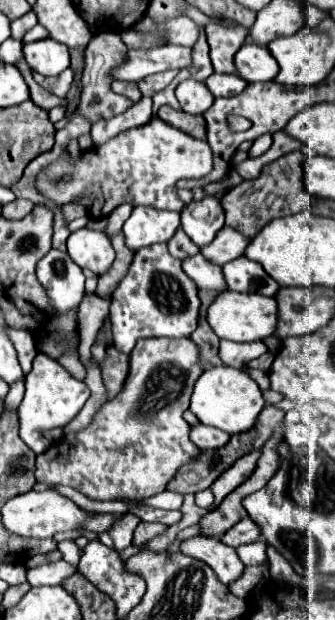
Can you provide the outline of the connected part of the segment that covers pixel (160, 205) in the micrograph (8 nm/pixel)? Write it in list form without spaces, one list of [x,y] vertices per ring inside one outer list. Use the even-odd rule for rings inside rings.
[[[152,119],[142,127],[128,129],[100,147],[84,151],[76,161],[62,155],[52,167],[38,175],[38,191],[60,205],[82,203],[92,211],[92,217],[108,217],[118,205],[132,203],[156,209],[180,211],[184,203],[174,193],[174,185],[182,177],[204,177],[212,171],[212,151],[206,141],[196,141],[190,135],[170,127],[162,119]],[[70,173],[72,181],[64,183],[62,175]]]

